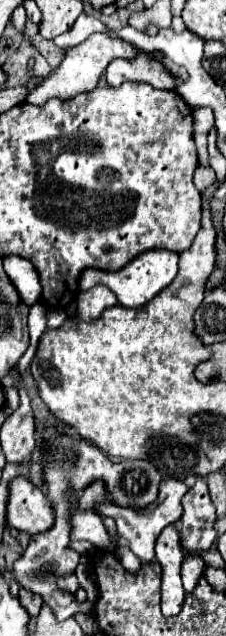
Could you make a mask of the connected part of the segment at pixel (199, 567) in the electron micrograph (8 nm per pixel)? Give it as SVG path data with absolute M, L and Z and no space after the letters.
M185 557L181 565L181 577L183 577L183 589L185 593L193 591L205 573L205 563L201 557Z

